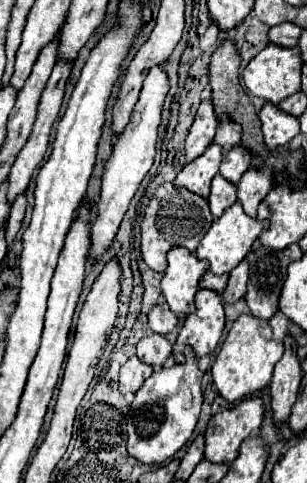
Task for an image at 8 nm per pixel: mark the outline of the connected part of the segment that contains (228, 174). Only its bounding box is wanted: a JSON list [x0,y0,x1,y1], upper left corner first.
[220,146,250,184]

